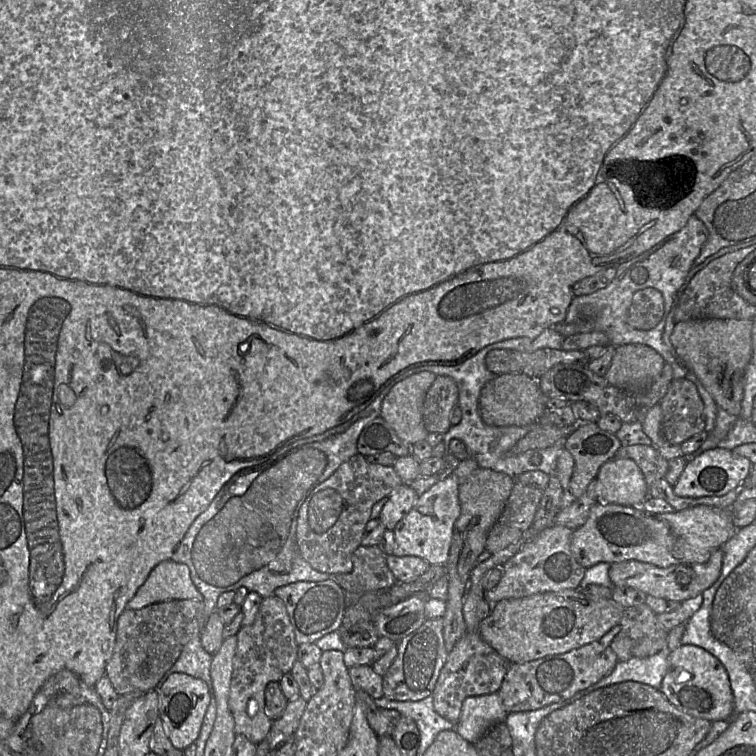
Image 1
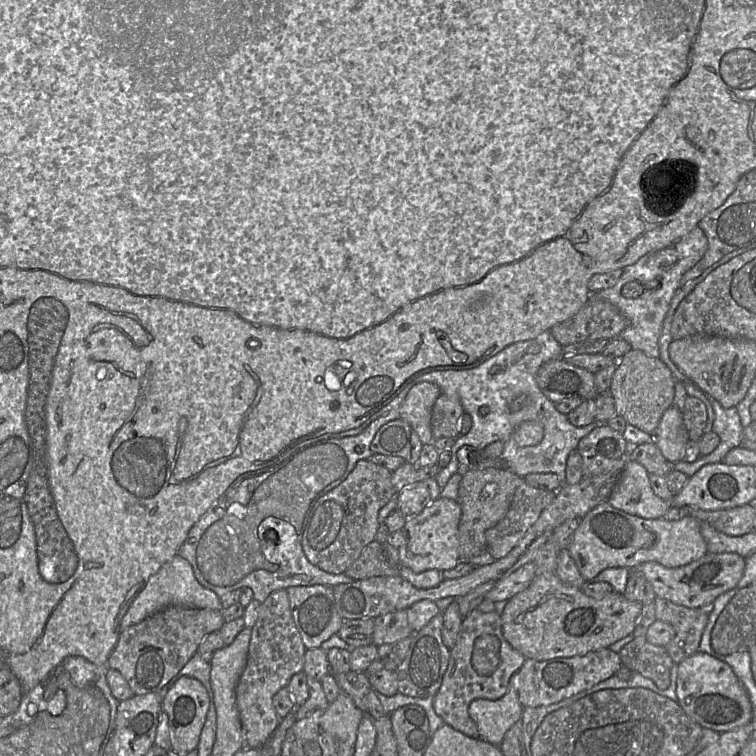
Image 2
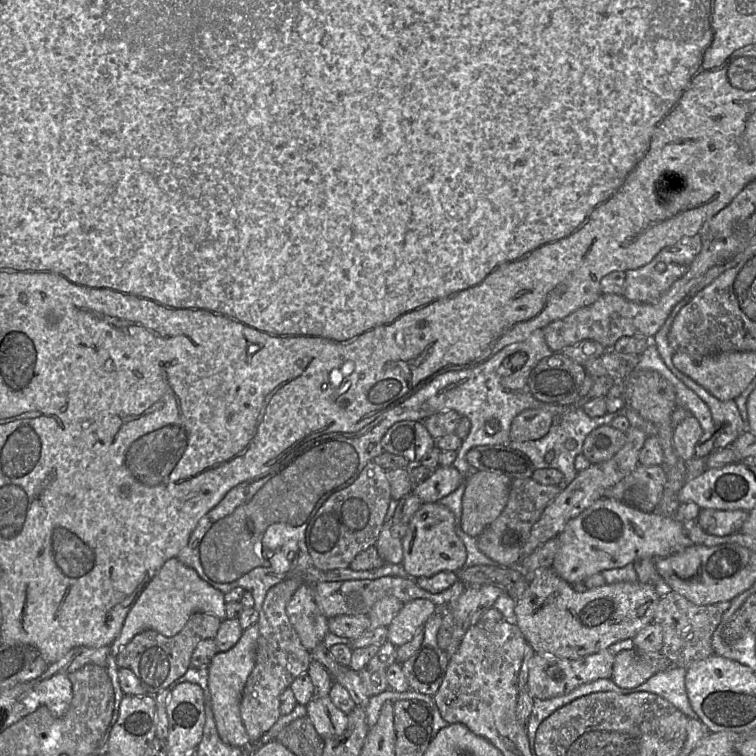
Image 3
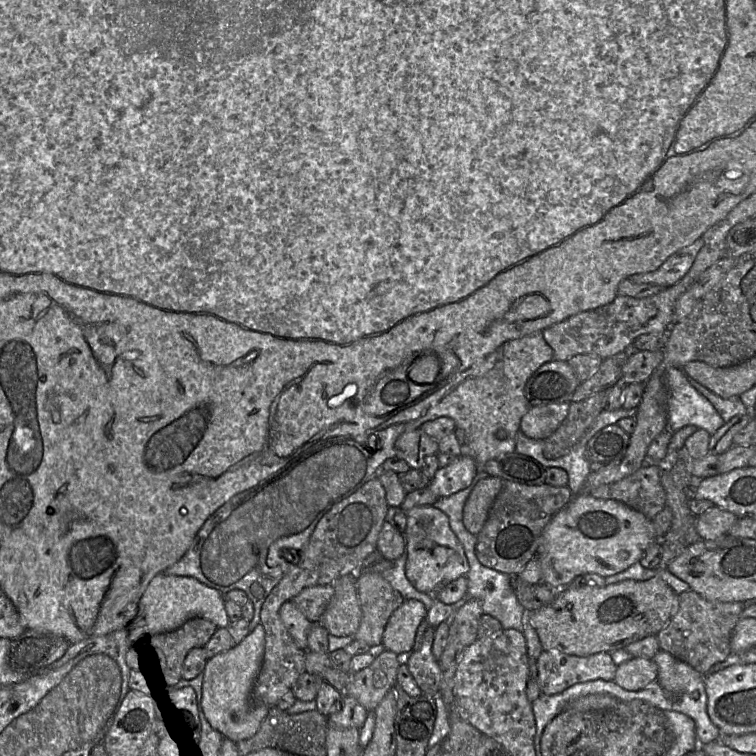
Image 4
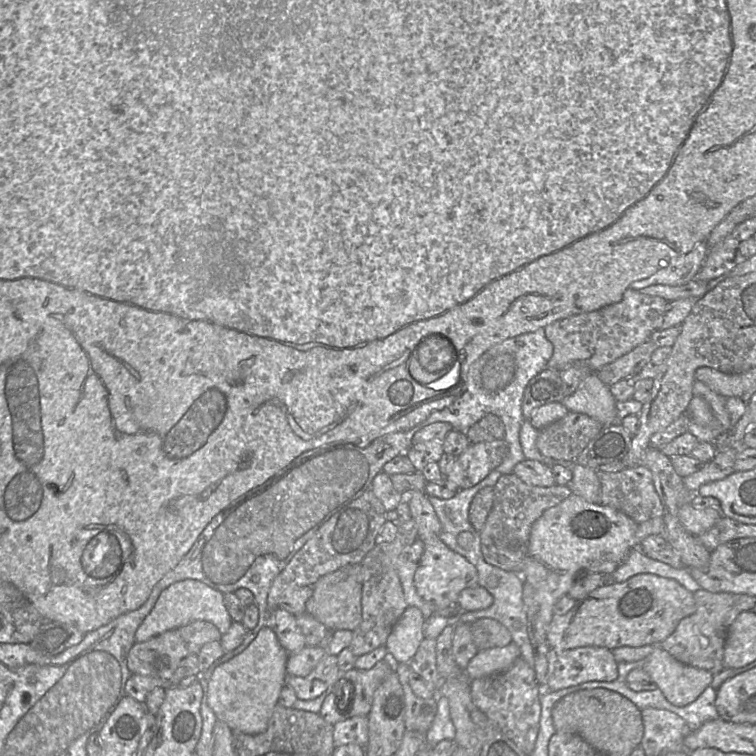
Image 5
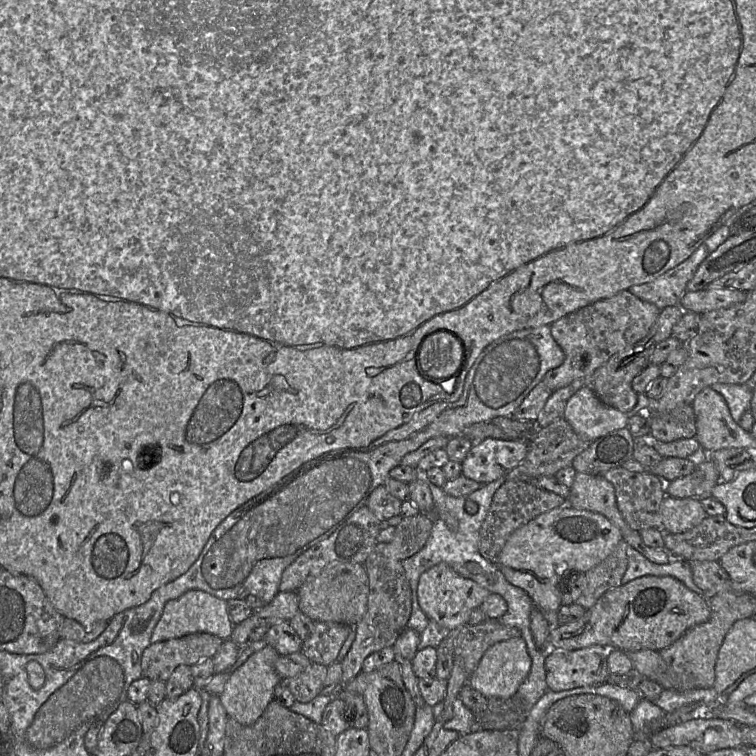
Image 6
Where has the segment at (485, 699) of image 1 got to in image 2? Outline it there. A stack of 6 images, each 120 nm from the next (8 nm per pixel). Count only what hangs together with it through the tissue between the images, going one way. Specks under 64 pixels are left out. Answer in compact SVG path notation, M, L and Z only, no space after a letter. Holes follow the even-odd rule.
M517 675L509 682L507 693L498 700L476 699L469 705L468 712L477 724L479 739L499 746L506 733L520 721L524 707L517 694Z

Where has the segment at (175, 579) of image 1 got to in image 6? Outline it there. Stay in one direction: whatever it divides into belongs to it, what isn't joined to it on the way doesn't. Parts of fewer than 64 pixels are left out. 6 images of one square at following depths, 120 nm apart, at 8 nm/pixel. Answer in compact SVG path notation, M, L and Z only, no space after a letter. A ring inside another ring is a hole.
M189 590L177 599L168 601L155 626L151 643L180 638L194 633L209 633L222 640L229 639L234 628L228 612L227 601L202 590Z

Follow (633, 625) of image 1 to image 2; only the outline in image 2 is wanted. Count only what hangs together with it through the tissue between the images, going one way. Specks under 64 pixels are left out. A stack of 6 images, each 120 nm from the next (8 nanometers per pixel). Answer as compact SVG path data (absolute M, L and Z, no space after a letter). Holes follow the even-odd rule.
M643 605L632 633L632 640L618 654L622 667L641 674L652 680L658 688L665 690L670 685L674 662L665 647L647 641L647 630L656 620L655 605Z

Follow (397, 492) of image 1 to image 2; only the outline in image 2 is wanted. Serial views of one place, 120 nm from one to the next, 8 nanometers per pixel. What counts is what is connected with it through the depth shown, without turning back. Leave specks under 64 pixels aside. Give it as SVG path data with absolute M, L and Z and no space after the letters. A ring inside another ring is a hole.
M435 478L419 480L397 493L397 509L406 517L420 513L428 504L441 496L442 488Z

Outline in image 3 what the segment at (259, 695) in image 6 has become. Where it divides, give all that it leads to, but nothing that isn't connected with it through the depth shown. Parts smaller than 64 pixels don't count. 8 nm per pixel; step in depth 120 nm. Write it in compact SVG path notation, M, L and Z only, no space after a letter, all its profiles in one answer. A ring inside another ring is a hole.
M255 623L243 630L241 638L230 650L218 652L208 666L208 685L213 715L221 740L233 747L247 748L250 739L240 714L240 703L247 678L255 665L259 627Z

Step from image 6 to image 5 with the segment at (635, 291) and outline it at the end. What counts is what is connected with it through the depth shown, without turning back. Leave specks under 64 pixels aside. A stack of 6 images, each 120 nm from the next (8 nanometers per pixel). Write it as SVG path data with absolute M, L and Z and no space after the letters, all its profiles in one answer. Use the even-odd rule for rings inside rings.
M707 241L698 243L689 253L673 259L665 268L648 278L633 282L630 287L641 291L651 285L680 286L690 282L701 269L710 247Z

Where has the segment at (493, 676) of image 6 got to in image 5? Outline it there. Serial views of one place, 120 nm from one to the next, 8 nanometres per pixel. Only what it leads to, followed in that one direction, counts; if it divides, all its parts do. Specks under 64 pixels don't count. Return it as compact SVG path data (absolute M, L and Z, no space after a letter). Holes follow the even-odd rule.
M513 642L478 651L468 663L465 673L471 680L499 674L508 670L519 657L521 650Z

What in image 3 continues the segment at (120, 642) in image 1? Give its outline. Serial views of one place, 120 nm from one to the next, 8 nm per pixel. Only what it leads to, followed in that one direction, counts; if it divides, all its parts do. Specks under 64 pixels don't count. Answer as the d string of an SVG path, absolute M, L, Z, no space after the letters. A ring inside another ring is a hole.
M201 612L194 613L184 628L172 637L166 637L154 630L145 630L119 651L116 664L119 668L131 670L147 694L157 694L186 673L191 667L191 657L197 645L203 640L214 639L221 622L218 617Z

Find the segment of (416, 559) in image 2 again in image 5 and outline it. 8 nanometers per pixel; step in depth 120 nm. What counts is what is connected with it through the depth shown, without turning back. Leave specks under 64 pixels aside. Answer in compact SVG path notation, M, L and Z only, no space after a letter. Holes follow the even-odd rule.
M415 491L405 498L418 530L418 539L424 544L424 551L414 574L418 595L436 612L456 605L459 594L466 588L479 586L477 570L465 557L450 549L441 539L441 523L433 505L424 491Z

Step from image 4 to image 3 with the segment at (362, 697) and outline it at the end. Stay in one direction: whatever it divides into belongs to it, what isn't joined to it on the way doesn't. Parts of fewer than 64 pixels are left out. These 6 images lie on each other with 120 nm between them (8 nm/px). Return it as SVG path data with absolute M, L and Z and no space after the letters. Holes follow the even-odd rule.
M385 642L380 646L378 653L358 672L369 697L389 689L386 672L396 662L396 649L391 642Z

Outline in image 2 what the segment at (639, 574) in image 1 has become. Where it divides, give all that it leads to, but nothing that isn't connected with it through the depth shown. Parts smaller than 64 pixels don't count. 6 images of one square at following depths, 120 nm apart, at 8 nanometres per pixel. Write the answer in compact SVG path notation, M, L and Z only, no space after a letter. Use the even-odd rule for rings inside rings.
M707 553L690 564L667 568L657 562L640 564L634 570L643 573L653 587L657 597L669 600L676 605L700 608L712 604L721 594L738 586L746 567L746 558L736 553Z

